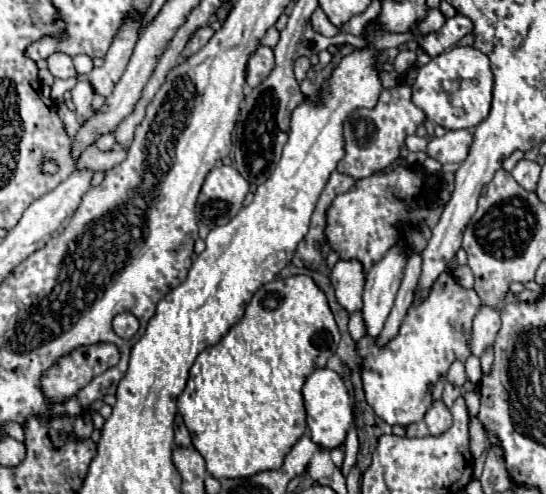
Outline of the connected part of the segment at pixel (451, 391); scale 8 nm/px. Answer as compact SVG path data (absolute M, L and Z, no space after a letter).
M446 382L446 386L444 386L444 394L442 394L442 400L444 400L446 408L452 408L454 400L456 400L458 396L462 396L462 390L456 388L456 386L452 386L450 382Z

